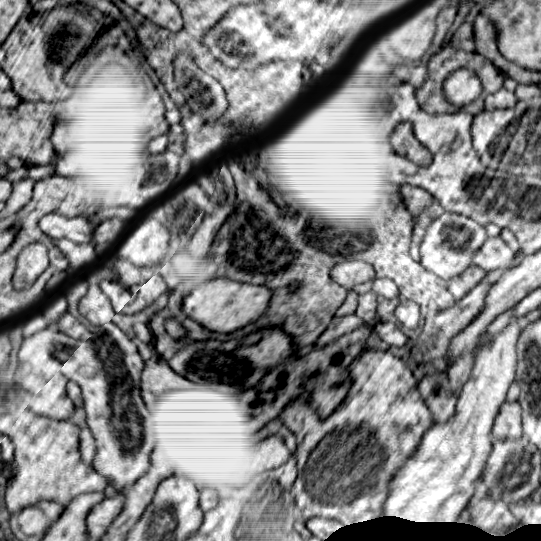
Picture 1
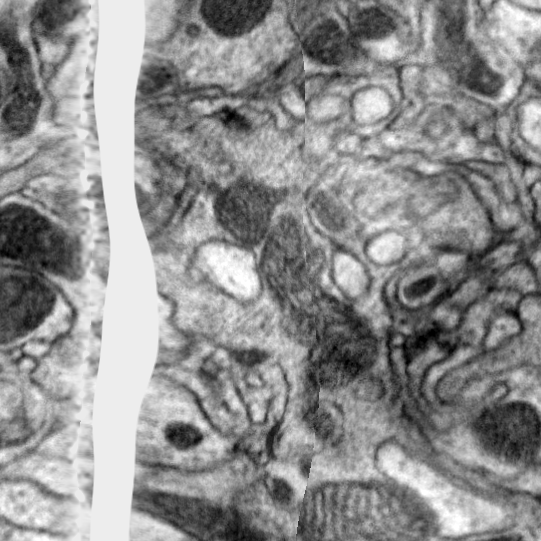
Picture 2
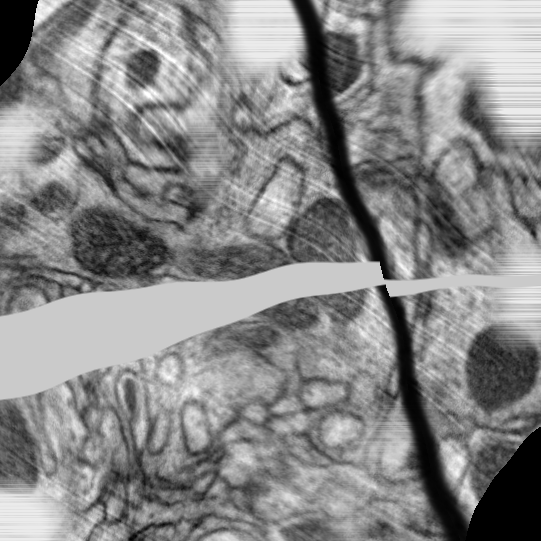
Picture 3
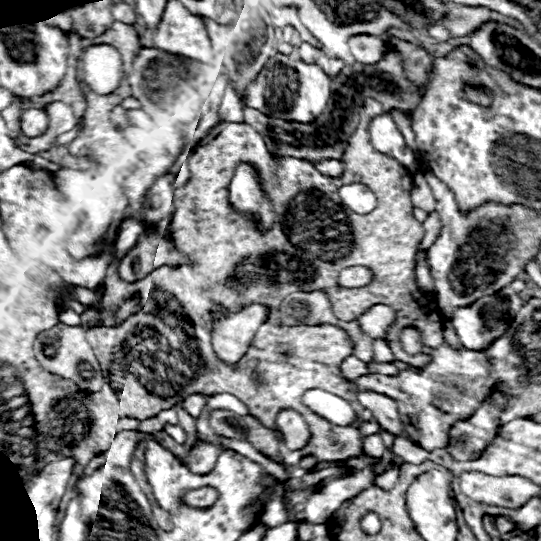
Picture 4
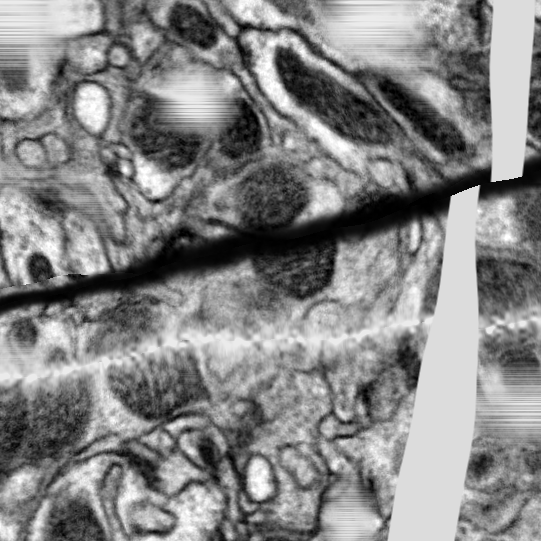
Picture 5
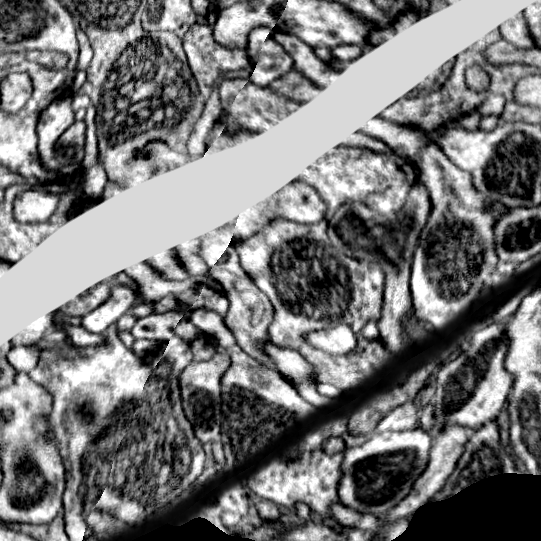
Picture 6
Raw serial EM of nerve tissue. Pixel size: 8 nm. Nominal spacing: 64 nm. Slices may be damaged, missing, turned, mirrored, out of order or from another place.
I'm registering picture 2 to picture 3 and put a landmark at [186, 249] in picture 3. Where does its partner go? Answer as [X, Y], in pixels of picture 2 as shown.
[301, 334]

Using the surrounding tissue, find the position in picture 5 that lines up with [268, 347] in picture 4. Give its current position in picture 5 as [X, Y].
[259, 386]

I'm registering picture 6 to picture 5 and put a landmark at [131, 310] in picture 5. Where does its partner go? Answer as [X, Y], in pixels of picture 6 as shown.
[183, 91]

